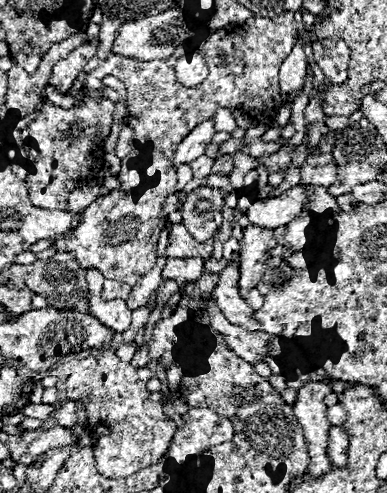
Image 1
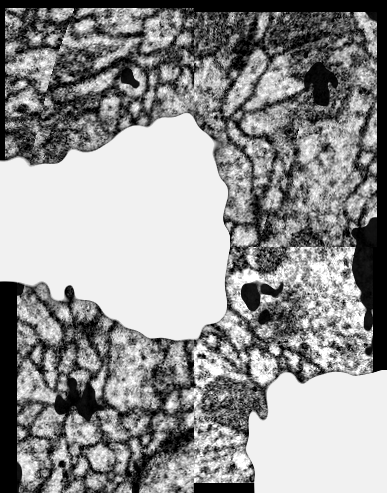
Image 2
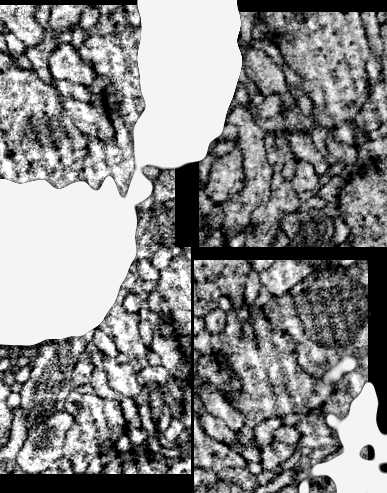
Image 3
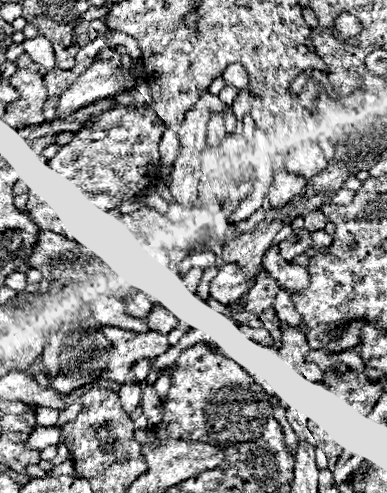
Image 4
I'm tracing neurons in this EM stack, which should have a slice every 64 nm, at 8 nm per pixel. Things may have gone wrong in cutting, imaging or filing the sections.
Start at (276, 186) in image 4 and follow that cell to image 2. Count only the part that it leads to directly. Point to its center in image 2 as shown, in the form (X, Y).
(93, 482)

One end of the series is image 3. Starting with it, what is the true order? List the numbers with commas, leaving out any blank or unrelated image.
3, 2, 1, 4

